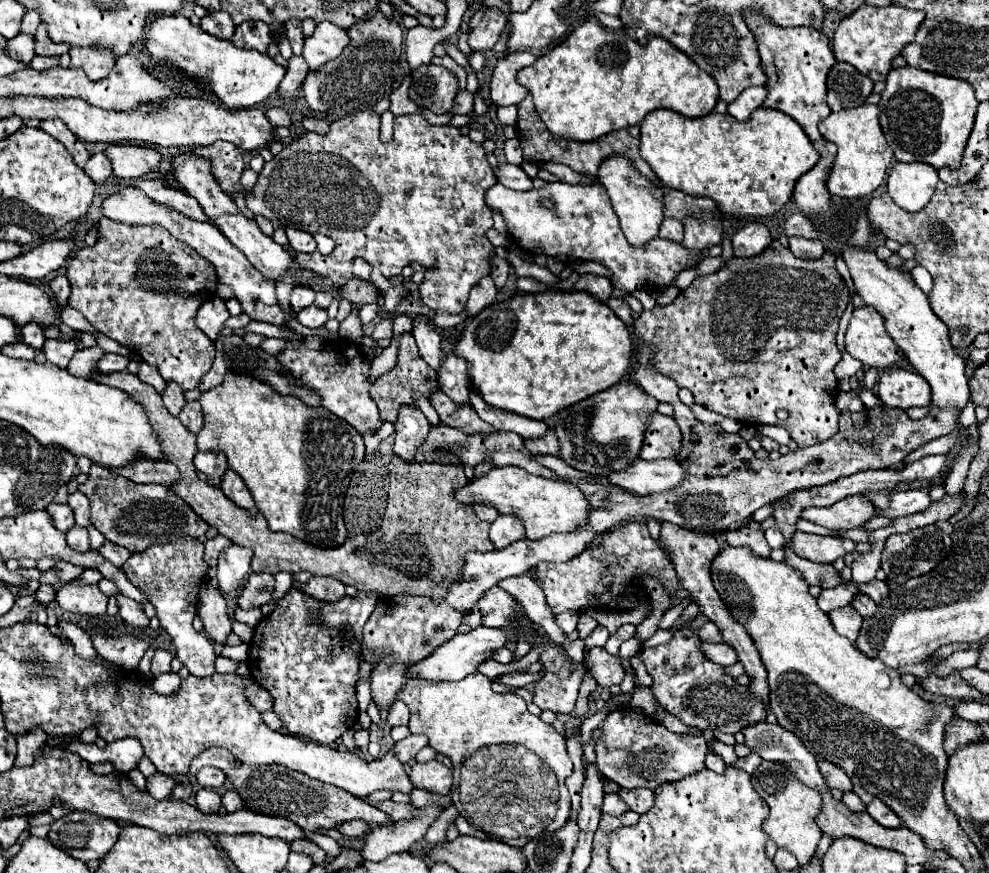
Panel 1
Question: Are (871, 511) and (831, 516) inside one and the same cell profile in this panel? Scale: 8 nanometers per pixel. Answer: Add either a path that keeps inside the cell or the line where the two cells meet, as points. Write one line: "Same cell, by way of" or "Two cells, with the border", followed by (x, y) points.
Same cell, by way of (851, 515)

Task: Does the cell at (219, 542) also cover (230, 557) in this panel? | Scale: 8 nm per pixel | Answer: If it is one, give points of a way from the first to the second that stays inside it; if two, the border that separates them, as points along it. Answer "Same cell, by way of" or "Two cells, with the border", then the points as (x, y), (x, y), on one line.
Two cells, with the border (215, 568), (218, 564), (218, 559), (221, 555), (221, 552), (225, 548), (231, 547), (234, 543)

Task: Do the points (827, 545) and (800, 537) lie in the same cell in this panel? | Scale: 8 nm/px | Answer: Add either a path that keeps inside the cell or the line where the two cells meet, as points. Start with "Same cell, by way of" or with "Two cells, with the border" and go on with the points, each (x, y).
Same cell, by way of (822, 548)

